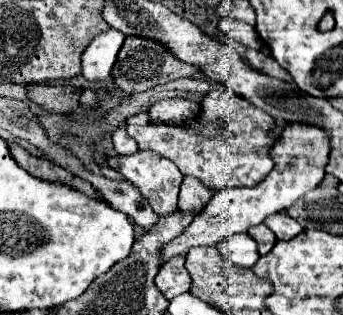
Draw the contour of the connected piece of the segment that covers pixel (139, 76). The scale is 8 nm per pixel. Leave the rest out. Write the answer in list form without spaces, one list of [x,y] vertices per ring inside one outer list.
[[[127,36],[125,44],[117,56],[117,62],[113,66],[113,78],[117,88],[125,90],[127,94],[141,94],[145,90],[151,90],[159,84],[167,84],[171,80],[179,80],[179,78],[187,78],[187,76],[197,76],[197,68],[187,66],[185,62],[179,62],[163,44],[159,42],[151,42],[145,38],[135,38],[135,36]]]

